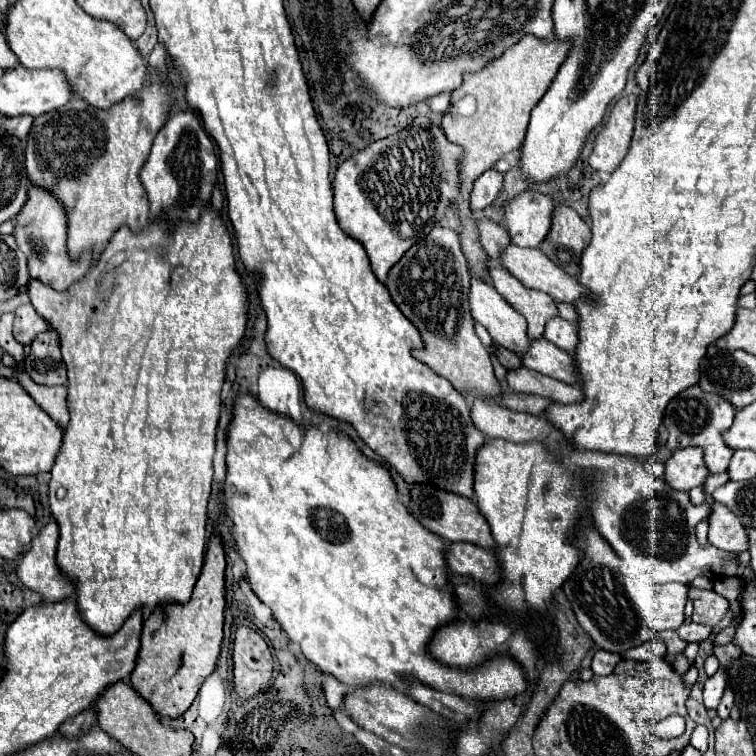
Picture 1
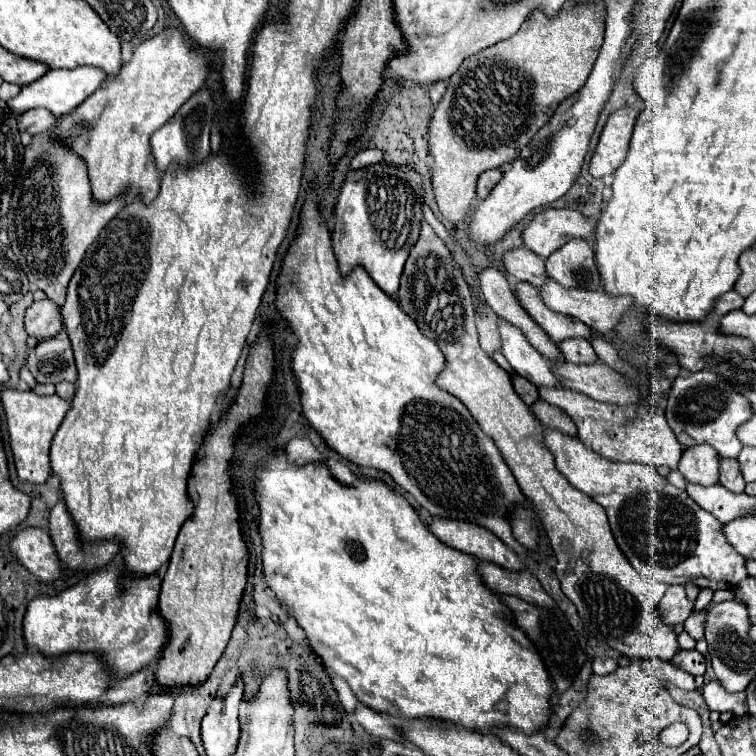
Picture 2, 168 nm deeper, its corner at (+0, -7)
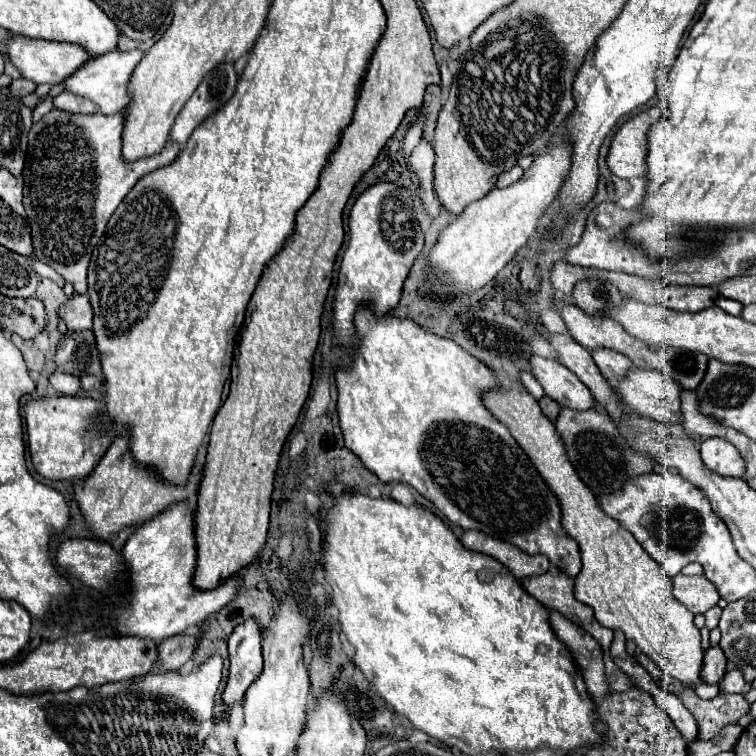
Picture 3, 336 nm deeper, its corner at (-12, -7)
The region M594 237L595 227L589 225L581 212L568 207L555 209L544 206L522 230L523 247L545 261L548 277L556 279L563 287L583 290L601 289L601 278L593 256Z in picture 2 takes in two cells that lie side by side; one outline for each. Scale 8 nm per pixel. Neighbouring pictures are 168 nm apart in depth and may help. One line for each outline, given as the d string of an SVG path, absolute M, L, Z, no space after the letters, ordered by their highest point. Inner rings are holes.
M544 206L537 210L534 219L522 230L523 247L544 261L572 238L592 242L594 237L595 227L589 225L581 212L568 207L555 209Z
M572 238L545 260L548 277L567 288L601 289L601 278L593 256L592 242Z

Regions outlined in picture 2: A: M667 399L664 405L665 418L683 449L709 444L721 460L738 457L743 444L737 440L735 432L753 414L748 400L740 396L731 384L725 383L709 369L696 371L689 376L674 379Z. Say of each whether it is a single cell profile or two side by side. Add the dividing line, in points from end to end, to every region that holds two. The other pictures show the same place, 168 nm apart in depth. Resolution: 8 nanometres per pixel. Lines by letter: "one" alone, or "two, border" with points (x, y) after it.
A: one

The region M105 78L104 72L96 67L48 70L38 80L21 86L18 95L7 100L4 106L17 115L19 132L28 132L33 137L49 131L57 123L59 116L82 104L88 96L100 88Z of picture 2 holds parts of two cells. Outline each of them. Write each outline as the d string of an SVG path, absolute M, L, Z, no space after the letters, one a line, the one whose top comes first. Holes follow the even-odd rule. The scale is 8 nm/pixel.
M96 67L48 70L38 80L21 86L18 95L7 100L4 106L7 106L16 115L24 114L24 112L31 111L33 108L45 108L45 111L50 111L53 116L59 117L82 104L88 96L91 96L96 89L100 88L105 82L105 78L104 72Z
M33 108L31 111L17 115L19 132L28 132L31 137L49 131L57 123L58 117L53 116L45 108Z

